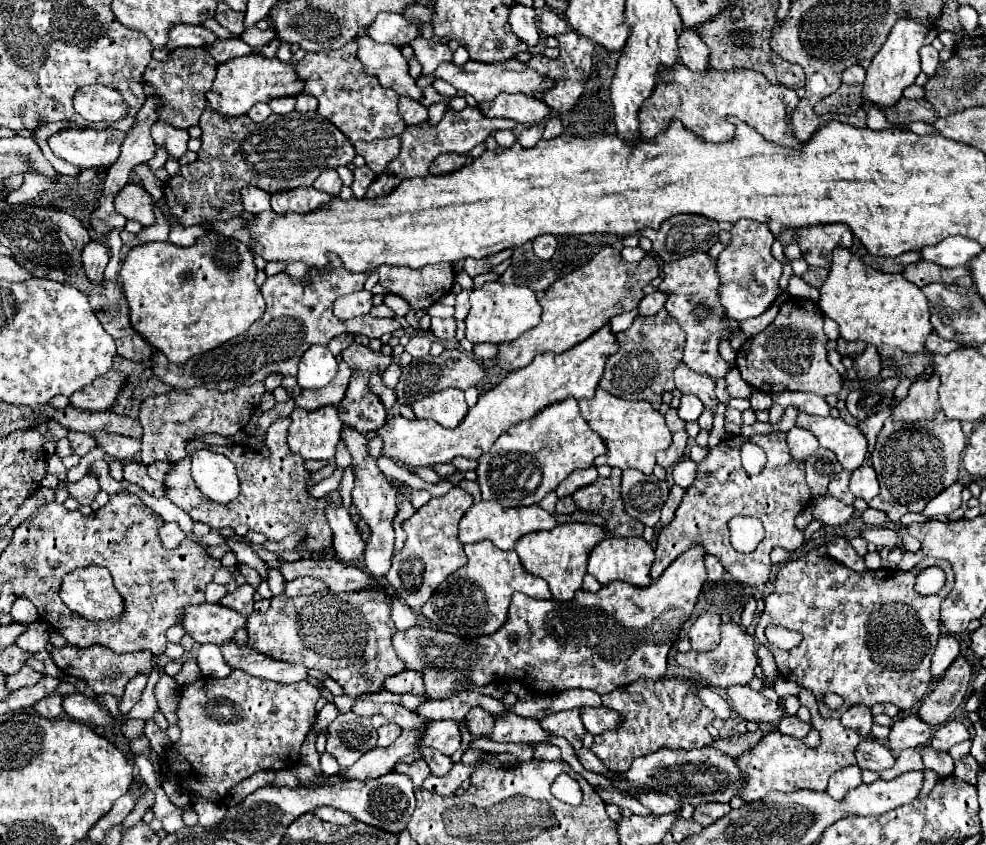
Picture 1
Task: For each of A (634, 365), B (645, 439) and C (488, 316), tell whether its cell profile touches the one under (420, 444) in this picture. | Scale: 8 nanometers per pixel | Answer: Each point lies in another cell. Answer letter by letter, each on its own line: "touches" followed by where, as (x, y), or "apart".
A: touches (607, 359)
B: touches (590, 397)
C: apart

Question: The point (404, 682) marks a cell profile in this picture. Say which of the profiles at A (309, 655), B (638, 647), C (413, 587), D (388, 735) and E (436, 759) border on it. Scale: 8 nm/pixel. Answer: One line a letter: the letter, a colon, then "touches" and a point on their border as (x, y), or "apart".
A: touches (391, 676)
B: touches (422, 678)
C: apart
D: apart
E: apart

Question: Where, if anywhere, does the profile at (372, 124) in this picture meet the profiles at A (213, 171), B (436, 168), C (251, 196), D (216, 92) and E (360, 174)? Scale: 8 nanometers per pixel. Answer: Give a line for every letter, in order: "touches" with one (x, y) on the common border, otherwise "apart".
A: touches (335, 126)
B: apart
C: apart
D: touches (299, 77)
E: apart

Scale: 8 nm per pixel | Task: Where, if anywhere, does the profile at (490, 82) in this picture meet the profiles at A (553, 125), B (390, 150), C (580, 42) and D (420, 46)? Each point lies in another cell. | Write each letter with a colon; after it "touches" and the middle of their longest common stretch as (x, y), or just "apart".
A: apart
B: apart
C: touches (542, 75)
D: touches (435, 68)

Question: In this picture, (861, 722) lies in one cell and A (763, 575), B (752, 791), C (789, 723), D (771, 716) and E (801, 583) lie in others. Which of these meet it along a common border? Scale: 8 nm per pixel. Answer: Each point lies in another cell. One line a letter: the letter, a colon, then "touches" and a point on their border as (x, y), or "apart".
A: apart
B: touches (851, 729)
C: apart
D: apart
E: touches (851, 707)

